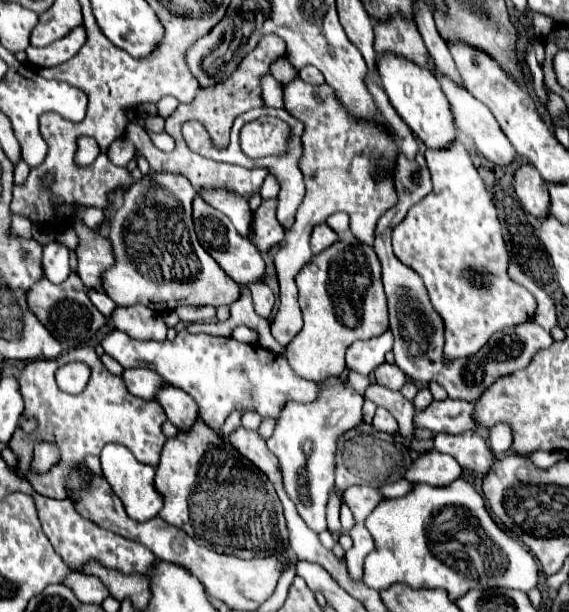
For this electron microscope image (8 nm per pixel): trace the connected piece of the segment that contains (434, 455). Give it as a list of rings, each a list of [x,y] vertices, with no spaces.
[[[430,450],[416,460],[416,468],[412,468],[412,472],[408,472],[408,476],[404,478],[412,482],[424,482],[430,486],[444,488],[450,486],[460,476],[462,476],[462,468],[452,456]]]

